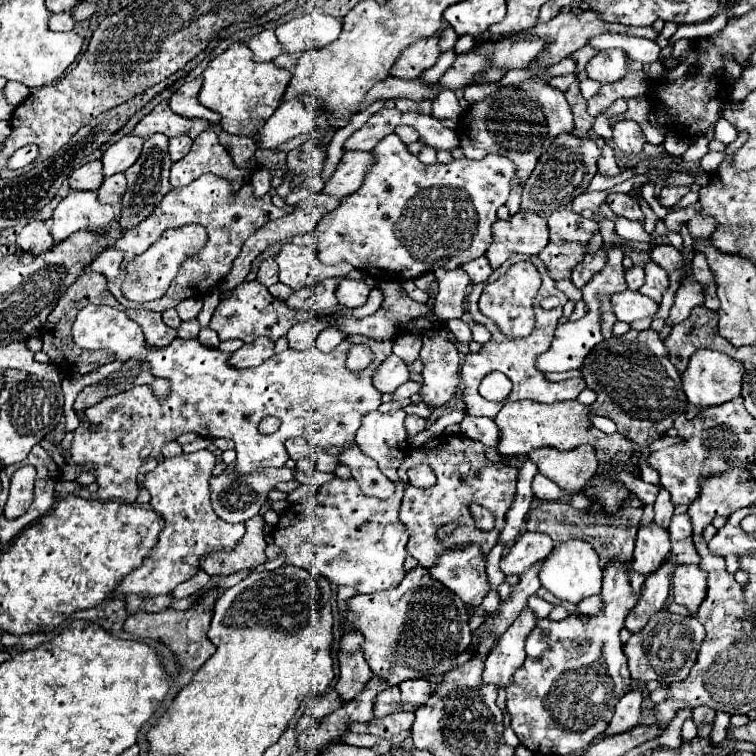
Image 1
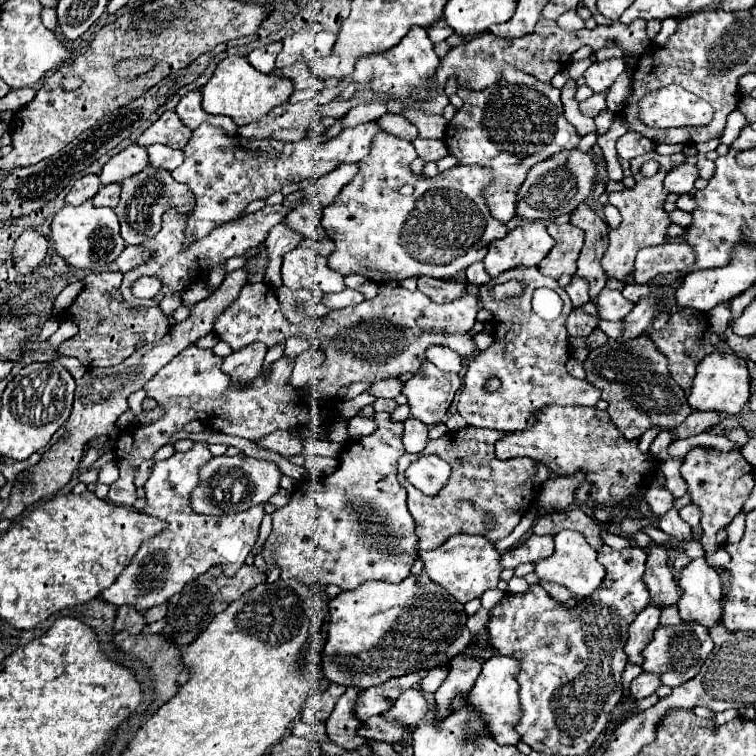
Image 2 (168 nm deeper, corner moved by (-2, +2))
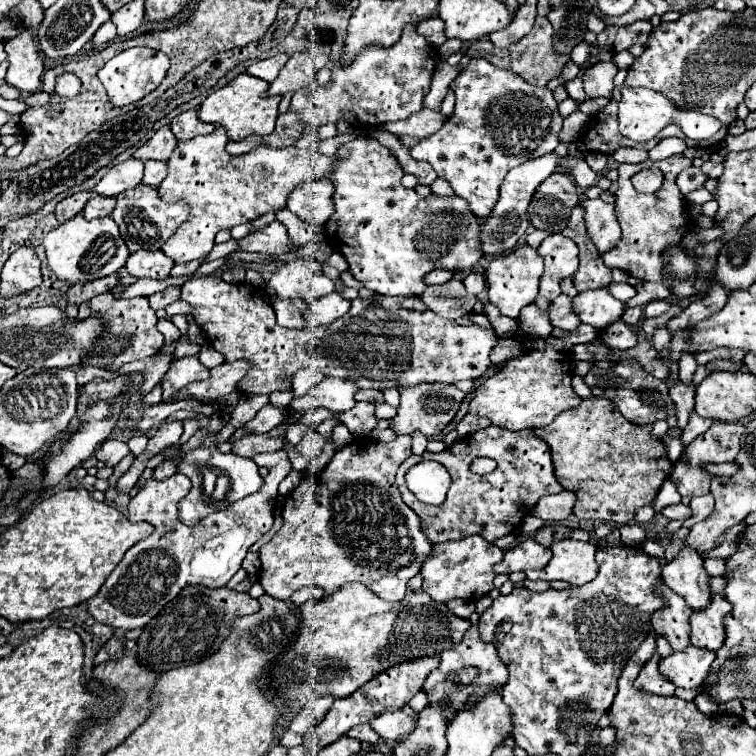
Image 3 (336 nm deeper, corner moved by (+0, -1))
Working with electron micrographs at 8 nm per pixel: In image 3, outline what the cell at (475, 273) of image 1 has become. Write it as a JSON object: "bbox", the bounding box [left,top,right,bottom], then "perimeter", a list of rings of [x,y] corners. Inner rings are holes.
{"bbox":[463,272,485,296],"perimeter":[[[479,272],[467,274],[467,276],[463,278],[463,284],[465,284],[467,292],[471,292],[471,294],[475,294],[475,296],[485,290],[485,278],[483,278],[483,274],[479,274]]]}

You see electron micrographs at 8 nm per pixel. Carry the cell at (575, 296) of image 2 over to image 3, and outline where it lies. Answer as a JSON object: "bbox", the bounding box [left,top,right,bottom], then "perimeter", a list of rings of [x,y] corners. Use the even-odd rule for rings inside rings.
{"bbox":[549,294,581,330],"perimeter":[[[559,294],[553,304],[551,304],[551,312],[549,312],[551,324],[563,330],[575,330],[581,320],[577,316],[577,312],[573,310],[573,298],[567,294]]]}

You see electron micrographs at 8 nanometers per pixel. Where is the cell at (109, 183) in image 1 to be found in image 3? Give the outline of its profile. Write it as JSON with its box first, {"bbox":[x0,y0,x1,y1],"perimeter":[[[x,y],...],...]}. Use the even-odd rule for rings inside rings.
{"bbox":[83,196,115,220],"perimeter":[[[93,196],[87,206],[83,208],[83,216],[93,220],[93,218],[103,218],[103,216],[109,216],[115,208],[115,198],[109,198],[109,196]]]}

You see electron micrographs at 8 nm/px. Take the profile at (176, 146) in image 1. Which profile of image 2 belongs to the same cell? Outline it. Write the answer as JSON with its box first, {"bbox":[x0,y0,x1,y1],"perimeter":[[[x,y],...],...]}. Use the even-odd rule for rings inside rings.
{"bbox":[147,145,183,171],"perimeter":[[[151,145],[147,151],[149,151],[149,163],[155,169],[173,171],[175,167],[179,167],[183,163],[183,151],[181,149],[173,149],[167,145]]]}

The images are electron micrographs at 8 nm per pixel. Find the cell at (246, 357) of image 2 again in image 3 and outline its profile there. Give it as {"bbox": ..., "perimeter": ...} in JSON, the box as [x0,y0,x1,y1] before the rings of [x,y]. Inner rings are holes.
{"bbox":[179,360,251,400],"perimeter":[[[235,360],[235,362],[223,362],[221,366],[211,368],[209,380],[193,382],[185,390],[181,390],[179,398],[185,398],[187,394],[193,398],[207,398],[207,400],[219,400],[223,396],[235,394],[239,390],[239,380],[245,378],[249,372],[251,362],[249,360]]]}

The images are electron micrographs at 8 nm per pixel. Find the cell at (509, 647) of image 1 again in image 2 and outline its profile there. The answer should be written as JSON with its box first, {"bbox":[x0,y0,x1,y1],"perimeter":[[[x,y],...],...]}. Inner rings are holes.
{"bbox":[467,655,521,745],"perimeter":[[[495,655],[481,667],[477,683],[467,695],[467,703],[471,703],[479,711],[479,715],[485,717],[483,721],[487,723],[487,729],[491,731],[491,735],[495,735],[495,741],[499,745],[517,745],[521,741],[519,733],[515,731],[515,725],[519,723],[519,715],[521,715],[519,685],[515,681],[517,671],[519,671],[519,663],[515,657]]]}

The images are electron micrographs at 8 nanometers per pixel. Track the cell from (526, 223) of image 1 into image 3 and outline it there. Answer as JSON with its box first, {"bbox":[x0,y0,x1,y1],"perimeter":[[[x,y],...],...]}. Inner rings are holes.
{"bbox":[485,242,543,318],"perimeter":[[[527,242],[511,250],[509,254],[495,256],[489,266],[485,268],[485,278],[487,278],[487,294],[489,302],[495,304],[501,314],[517,318],[519,310],[527,304],[531,304],[537,298],[539,290],[539,276],[543,274],[543,258],[537,254],[537,248],[529,246]]]}

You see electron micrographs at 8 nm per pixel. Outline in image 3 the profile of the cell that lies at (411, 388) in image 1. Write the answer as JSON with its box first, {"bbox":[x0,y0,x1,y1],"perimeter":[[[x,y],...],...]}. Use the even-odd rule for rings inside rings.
{"bbox":[355,390,383,402],"perimeter":[[[359,390],[355,394],[355,400],[365,400],[365,402],[383,402],[383,392],[381,390]]]}

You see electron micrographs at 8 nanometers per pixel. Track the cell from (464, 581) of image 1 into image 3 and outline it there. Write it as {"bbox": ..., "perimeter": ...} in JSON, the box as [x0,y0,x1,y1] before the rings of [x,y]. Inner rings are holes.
{"bbox":[421,536,503,602],"perimeter":[[[469,536],[463,540],[451,540],[443,542],[441,546],[433,546],[421,566],[423,590],[437,602],[449,602],[453,598],[479,600],[493,590],[493,564],[497,564],[501,558],[503,552],[495,544],[485,542],[481,536]]]}

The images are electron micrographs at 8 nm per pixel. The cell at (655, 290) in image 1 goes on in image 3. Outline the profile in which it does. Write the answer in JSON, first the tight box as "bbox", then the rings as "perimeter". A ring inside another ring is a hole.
{"bbox":[601,320,639,350],"perimeter":[[[623,320],[613,322],[613,326],[607,326],[605,330],[601,330],[601,340],[609,346],[609,348],[619,348],[619,350],[627,350],[633,348],[639,340],[637,332]]]}

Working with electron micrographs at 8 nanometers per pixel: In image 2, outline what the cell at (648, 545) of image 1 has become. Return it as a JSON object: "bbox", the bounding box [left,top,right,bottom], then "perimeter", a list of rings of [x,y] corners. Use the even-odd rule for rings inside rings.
{"bbox":[645,545,679,607],"perimeter":[[[651,545],[647,549],[647,571],[645,585],[651,593],[651,603],[657,607],[669,607],[679,603],[679,583],[673,579],[671,569],[667,567],[667,551],[661,545]]]}

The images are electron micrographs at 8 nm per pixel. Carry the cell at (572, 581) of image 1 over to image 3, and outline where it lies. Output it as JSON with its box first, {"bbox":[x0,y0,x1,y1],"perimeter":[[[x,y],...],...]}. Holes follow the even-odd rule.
{"bbox":[525,538,599,586],"perimeter":[[[571,538],[555,540],[551,544],[551,552],[553,558],[543,570],[525,572],[529,580],[565,580],[571,586],[583,586],[599,572],[599,564],[595,562],[597,546],[591,542],[579,542]]]}

